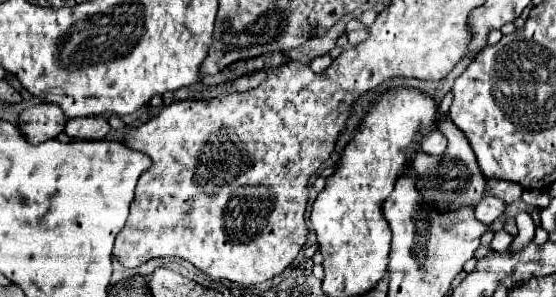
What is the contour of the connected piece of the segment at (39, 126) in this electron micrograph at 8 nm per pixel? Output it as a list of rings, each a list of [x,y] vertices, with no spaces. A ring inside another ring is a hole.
[[[39,103],[39,105],[25,109],[19,115],[17,127],[21,133],[25,133],[25,137],[31,143],[43,143],[43,141],[55,139],[63,131],[65,121],[67,117],[63,115],[59,105]]]

